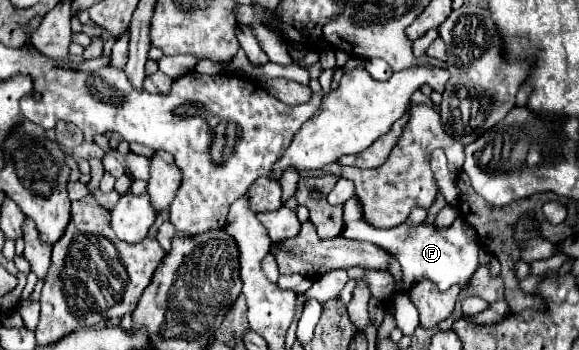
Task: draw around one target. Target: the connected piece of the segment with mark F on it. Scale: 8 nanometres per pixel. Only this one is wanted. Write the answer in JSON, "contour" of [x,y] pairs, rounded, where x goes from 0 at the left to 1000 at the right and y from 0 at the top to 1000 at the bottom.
{"contour":[[[788,623],[781,646],[763,651],[763,657],[756,657],[746,640],[725,640],[725,646],[691,640],[684,651],[653,654],[639,651],[629,629],[615,629],[594,646],[591,674],[615,680],[615,686],[636,686],[663,709],[667,720],[674,720],[698,771],[701,823],[708,823],[715,800],[732,800],[732,794],[746,800],[760,829],[774,829],[784,811],[791,811],[794,823],[805,823],[812,789],[826,766],[826,714],[829,714],[826,669],[798,623]]]}

